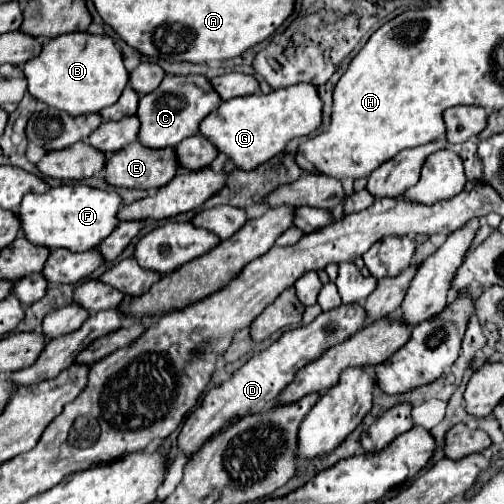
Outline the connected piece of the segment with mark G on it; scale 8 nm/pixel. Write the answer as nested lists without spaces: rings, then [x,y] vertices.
[[[297,83],[285,89],[275,89],[267,95],[253,93],[237,99],[223,101],[217,111],[211,111],[199,125],[199,133],[215,145],[219,153],[225,153],[237,169],[253,171],[273,155],[281,153],[285,145],[295,137],[305,137],[321,125],[323,103],[315,87]]]

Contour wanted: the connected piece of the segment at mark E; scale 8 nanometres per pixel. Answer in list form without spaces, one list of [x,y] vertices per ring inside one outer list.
[[[129,143],[127,147],[123,147],[121,151],[113,153],[107,163],[105,163],[105,183],[113,185],[113,187],[125,187],[125,189],[157,189],[161,185],[165,185],[169,179],[175,177],[179,169],[177,157],[173,149],[165,149],[165,151],[149,151],[147,147],[141,147],[141,143]]]

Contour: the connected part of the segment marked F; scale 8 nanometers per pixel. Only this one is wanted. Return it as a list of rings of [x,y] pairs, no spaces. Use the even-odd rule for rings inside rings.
[[[61,185],[49,189],[45,193],[29,193],[23,197],[21,207],[15,211],[17,219],[21,221],[21,231],[27,241],[33,245],[43,245],[47,249],[69,249],[69,251],[89,251],[95,249],[117,225],[117,211],[123,207],[121,197],[115,191],[101,191],[87,185]]]

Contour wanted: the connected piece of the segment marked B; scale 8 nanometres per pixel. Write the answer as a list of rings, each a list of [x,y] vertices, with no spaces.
[[[67,33],[45,41],[41,53],[25,63],[23,73],[29,83],[29,93],[37,101],[69,115],[97,113],[103,107],[113,105],[129,81],[115,41],[107,35],[91,33]]]

